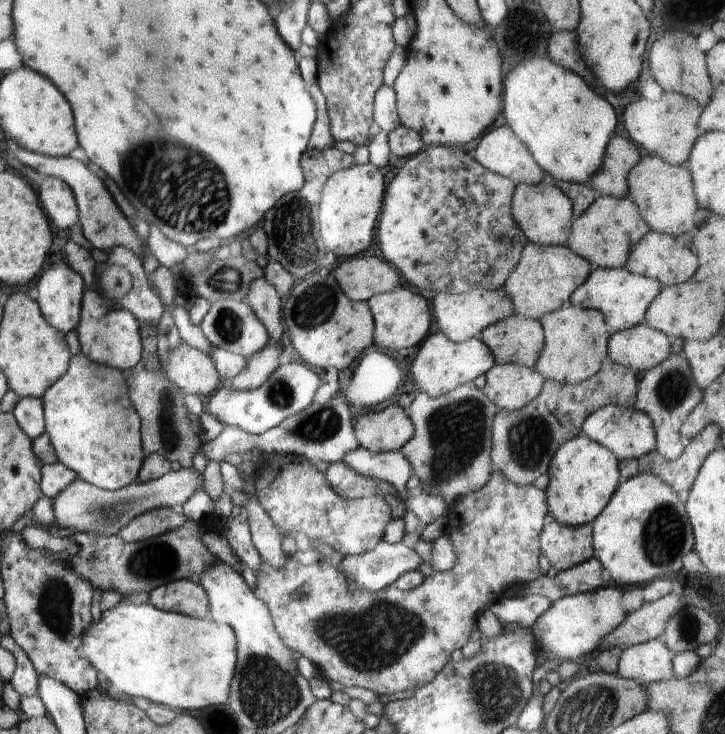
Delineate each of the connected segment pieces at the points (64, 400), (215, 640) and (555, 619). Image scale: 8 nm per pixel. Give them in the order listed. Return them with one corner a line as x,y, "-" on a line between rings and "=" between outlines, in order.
80,353
71,356
66,374
54,382
41,398
44,404
45,432
50,436
58,461
76,472
78,479
110,491
136,483
145,457
141,418
130,400
126,375
123,370
96,364
=
121,600
111,610
102,612
98,622
91,621
82,634
82,650
98,674
108,678
113,692
128,697
140,697
178,710
202,710
224,704
228,700
230,678
238,662
238,644
232,626
197,619
186,614
168,612
146,604
=
611,583
590,593
559,598
534,622
530,630
535,637
536,649
541,655
554,654
558,660
578,660
600,648
600,642
624,622
627,611
620,602
624,590

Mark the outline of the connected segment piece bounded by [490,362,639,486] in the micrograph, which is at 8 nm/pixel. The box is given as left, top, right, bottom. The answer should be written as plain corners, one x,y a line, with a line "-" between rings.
606,362
593,377
580,384
545,379
540,394
520,410
497,409
492,425
492,466
510,482
518,486
532,486
537,478
548,472
558,447
582,434
582,423
595,410
606,405
633,407
638,383
631,368
612,362

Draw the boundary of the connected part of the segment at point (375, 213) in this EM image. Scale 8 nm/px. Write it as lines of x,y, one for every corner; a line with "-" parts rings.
370,161
368,164
354,165
339,170
324,183
319,200
317,235
322,239
326,250
333,252
338,261
357,256
370,246
372,238
374,238
374,228
377,227
377,221
382,213
383,194
387,185
388,178
380,173
379,168
372,166

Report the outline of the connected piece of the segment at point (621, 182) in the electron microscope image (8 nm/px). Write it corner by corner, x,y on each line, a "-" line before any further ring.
612,136
604,156
604,174
598,170
595,176
585,185
592,187
594,192
602,196
628,198
629,188
627,176
640,160
638,148
622,136

